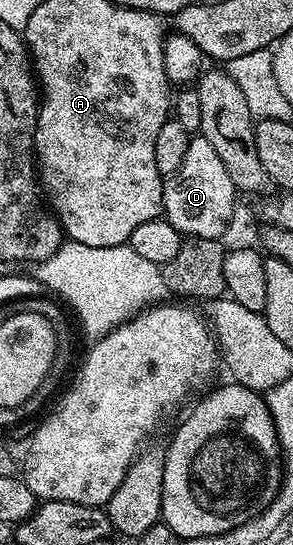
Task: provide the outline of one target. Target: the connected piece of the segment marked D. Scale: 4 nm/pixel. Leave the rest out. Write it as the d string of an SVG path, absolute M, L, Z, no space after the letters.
M195 136L185 148L185 160L181 160L181 168L166 175L162 217L187 238L222 239L235 214L235 197L237 191L233 180L229 180L229 172L225 164L221 164L213 144L209 144L209 140L202 136Z

